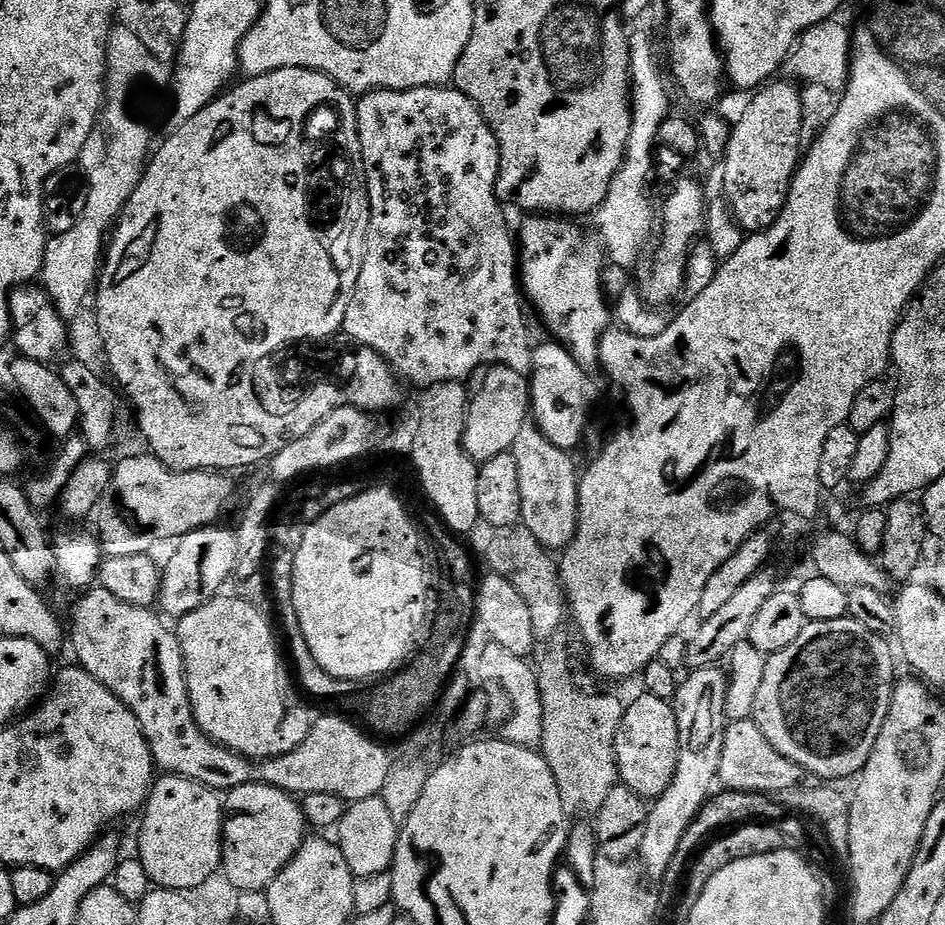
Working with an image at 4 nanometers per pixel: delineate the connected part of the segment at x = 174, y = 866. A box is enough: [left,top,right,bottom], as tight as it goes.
[138,775,225,890]

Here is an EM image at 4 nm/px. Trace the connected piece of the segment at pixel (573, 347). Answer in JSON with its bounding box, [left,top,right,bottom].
[518,214,613,370]

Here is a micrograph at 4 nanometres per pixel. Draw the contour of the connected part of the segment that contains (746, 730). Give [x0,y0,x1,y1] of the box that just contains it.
[719,719,809,794]

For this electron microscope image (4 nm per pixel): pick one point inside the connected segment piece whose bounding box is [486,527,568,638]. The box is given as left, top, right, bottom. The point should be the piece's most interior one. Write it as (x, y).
(516, 555)

